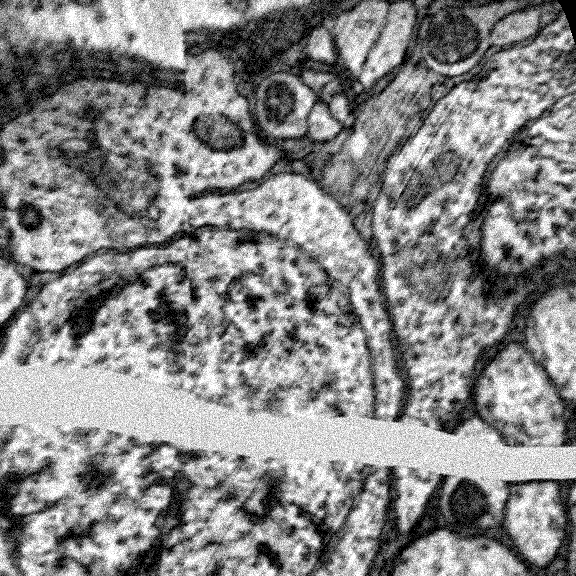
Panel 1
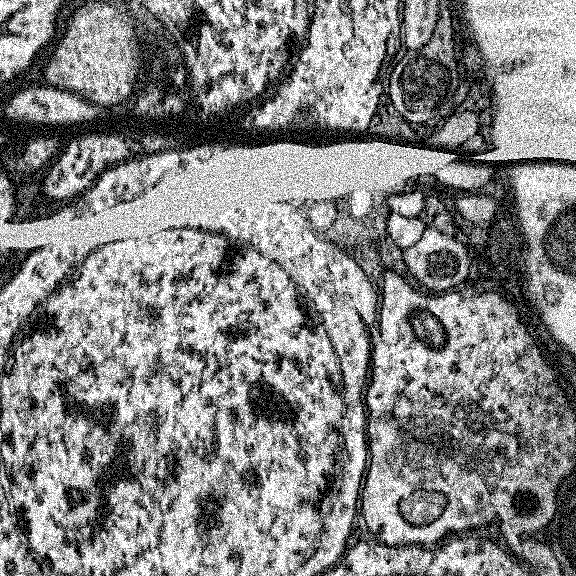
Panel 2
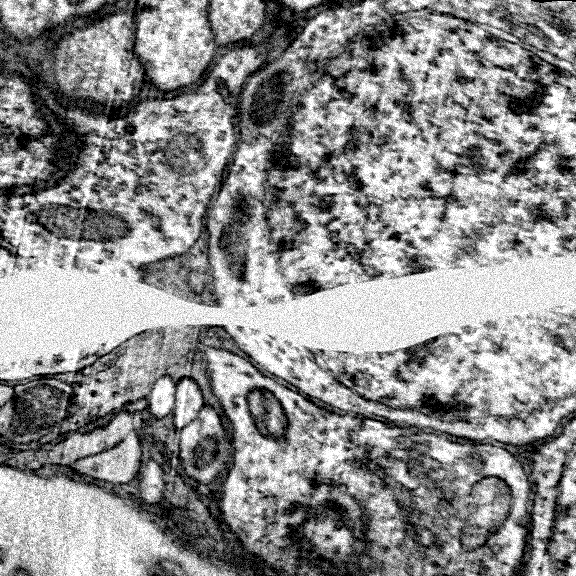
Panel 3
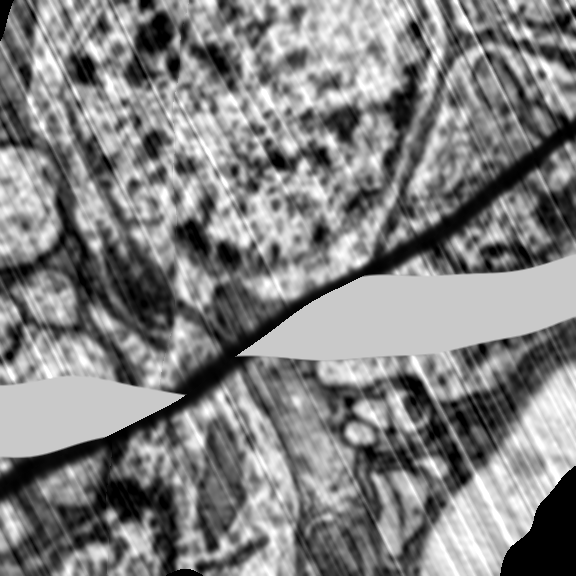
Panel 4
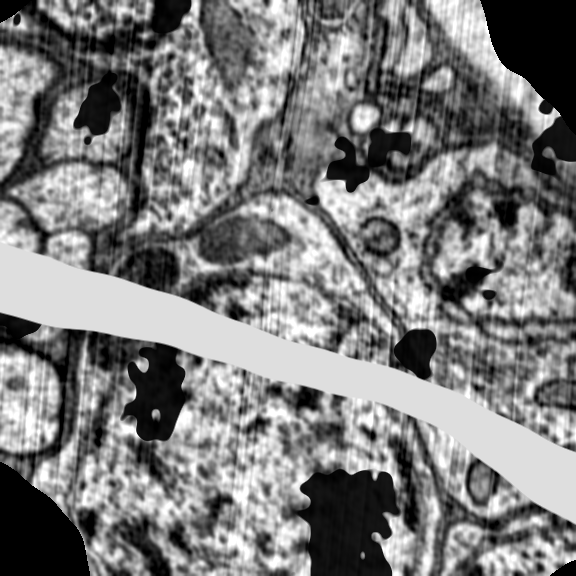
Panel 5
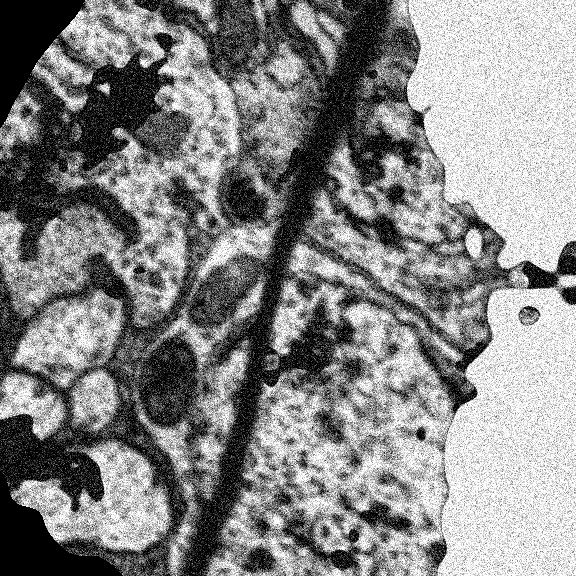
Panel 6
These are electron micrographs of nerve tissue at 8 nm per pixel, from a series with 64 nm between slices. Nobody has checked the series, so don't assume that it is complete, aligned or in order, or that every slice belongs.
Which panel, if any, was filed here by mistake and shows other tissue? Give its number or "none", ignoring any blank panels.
none

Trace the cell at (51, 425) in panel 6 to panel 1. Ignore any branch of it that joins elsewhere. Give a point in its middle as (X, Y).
(535, 518)

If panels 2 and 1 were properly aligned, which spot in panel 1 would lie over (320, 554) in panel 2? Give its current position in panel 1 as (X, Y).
(26, 333)

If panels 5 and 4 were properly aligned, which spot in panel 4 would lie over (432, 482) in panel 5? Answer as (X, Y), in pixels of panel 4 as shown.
(437, 69)

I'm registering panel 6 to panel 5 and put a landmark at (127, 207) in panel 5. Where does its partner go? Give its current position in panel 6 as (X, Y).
(114, 327)

